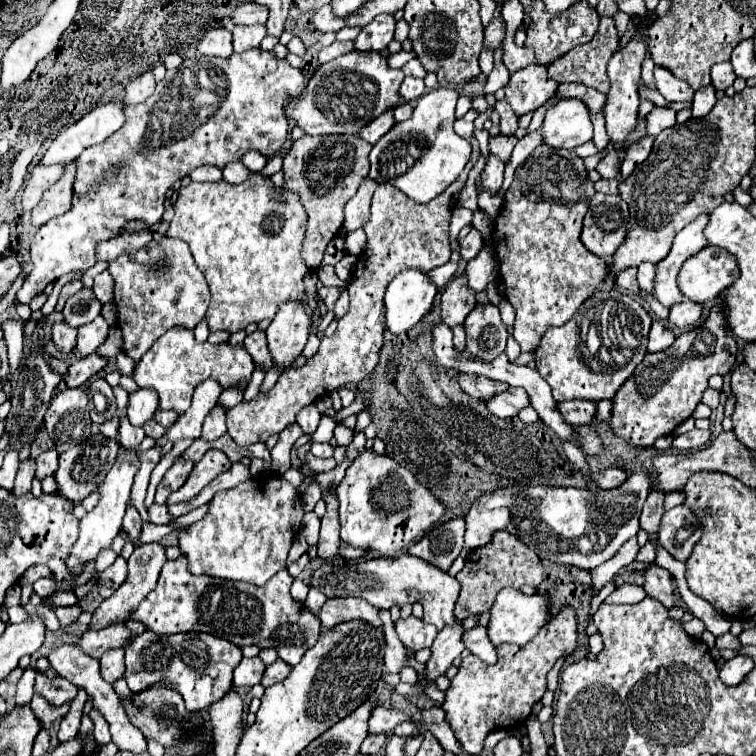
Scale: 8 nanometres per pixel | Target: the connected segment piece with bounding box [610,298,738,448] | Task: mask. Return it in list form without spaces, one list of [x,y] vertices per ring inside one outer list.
[[[720,298],[710,312],[708,320],[692,330],[684,332],[674,340],[674,344],[656,354],[646,354],[646,358],[636,366],[634,374],[624,382],[618,394],[612,398],[612,432],[638,446],[650,448],[660,436],[668,436],[678,424],[692,416],[698,406],[702,392],[708,388],[708,378],[714,374],[728,374],[734,368],[736,340],[726,330],[726,320],[722,318]]]

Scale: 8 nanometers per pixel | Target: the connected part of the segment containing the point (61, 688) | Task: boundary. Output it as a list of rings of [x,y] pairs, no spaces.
[[[36,674],[36,692],[40,692],[52,706],[62,706],[72,702],[78,694],[78,688],[64,678],[46,678],[44,674]]]

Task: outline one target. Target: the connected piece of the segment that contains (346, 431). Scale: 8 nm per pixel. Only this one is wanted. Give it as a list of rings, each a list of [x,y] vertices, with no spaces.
[[[338,422],[336,424],[336,428],[334,428],[334,436],[336,436],[336,442],[338,444],[350,444],[352,442],[352,430],[350,428],[346,428],[342,422]]]

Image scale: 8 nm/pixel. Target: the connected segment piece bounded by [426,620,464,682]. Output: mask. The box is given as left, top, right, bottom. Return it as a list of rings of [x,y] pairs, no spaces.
[[[454,622],[450,626],[444,626],[434,644],[432,644],[432,656],[426,664],[426,674],[428,678],[434,682],[434,678],[438,678],[440,674],[444,674],[448,670],[448,666],[452,666],[452,660],[456,656],[460,656],[460,652],[464,650],[464,642],[462,642],[462,622]]]

